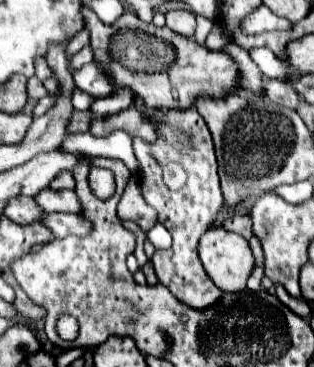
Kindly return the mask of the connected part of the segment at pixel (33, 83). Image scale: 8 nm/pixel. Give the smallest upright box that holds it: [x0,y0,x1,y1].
[27,77,47,99]

